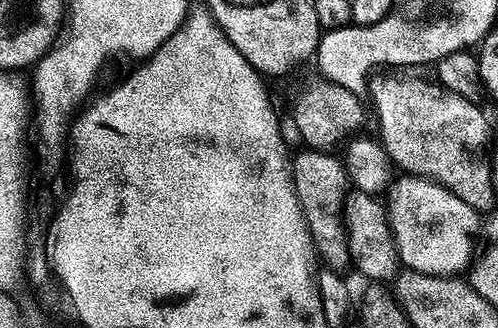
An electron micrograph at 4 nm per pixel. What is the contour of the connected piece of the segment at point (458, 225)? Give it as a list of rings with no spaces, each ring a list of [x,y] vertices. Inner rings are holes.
[[[401,174],[387,193],[387,211],[397,252],[406,269],[432,276],[457,276],[470,267],[479,214],[463,198],[423,176]]]

